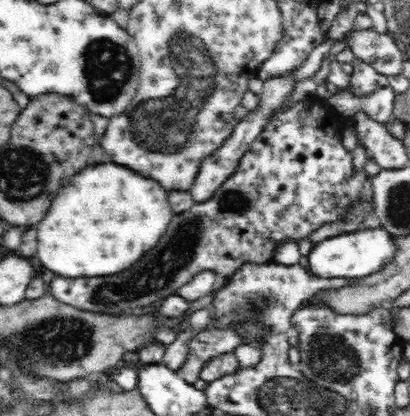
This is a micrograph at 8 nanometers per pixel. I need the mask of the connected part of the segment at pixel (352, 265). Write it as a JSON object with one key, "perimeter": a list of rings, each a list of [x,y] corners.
{"perimeter":[[[372,229],[337,235],[313,244],[308,257],[308,269],[322,279],[354,279],[378,271],[393,256],[393,237],[384,229]]]}

